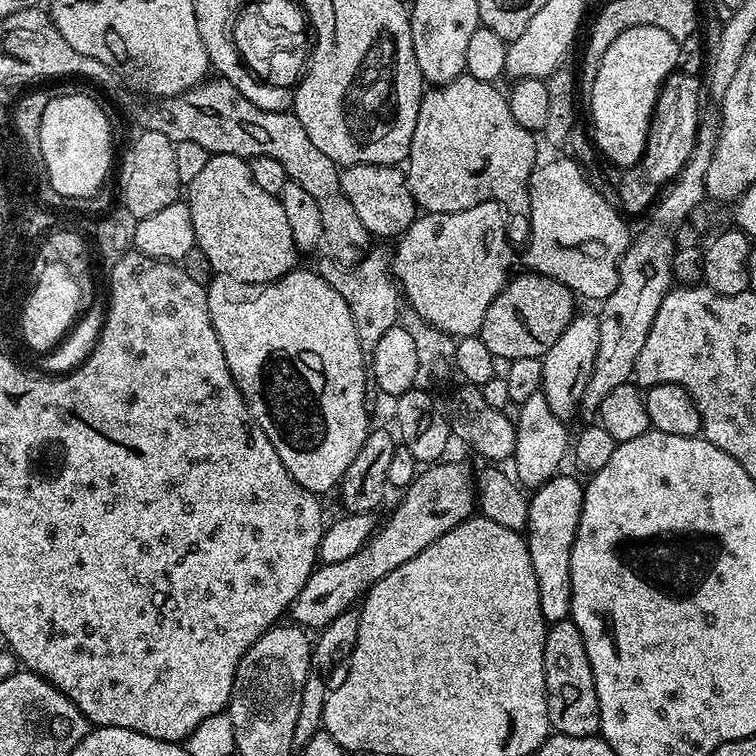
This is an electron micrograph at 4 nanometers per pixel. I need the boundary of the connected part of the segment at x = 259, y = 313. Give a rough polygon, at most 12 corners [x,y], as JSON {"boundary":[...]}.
{"boundary":[[316,270],[206,287],[226,366],[303,488],[370,431],[350,307]]}

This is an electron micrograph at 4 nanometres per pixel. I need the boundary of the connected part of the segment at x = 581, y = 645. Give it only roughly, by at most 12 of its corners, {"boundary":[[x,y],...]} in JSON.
{"boundary":[[571,618],[548,628],[548,722],[594,736],[600,707],[586,642]]}

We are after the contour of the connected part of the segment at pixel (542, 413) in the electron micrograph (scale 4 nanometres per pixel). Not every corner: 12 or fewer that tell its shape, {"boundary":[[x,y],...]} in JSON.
{"boundary":[[543,391],[519,405],[510,464],[535,490],[561,471],[569,425]]}

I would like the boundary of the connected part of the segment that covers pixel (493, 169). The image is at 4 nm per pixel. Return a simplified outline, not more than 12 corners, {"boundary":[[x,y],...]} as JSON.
{"boundary":[[495,83],[425,91],[417,209],[529,211],[537,137]]}

